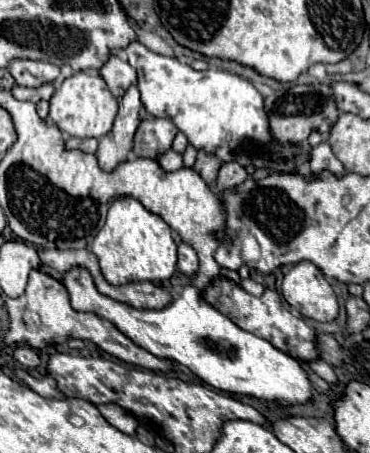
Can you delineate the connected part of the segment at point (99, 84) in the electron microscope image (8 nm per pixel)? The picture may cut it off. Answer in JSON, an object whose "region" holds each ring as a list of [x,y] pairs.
{"region":[[[77,72],[63,80],[57,92],[51,98],[49,120],[65,134],[75,138],[101,138],[113,128],[117,114],[117,98],[105,86],[105,80],[99,74]]]}

